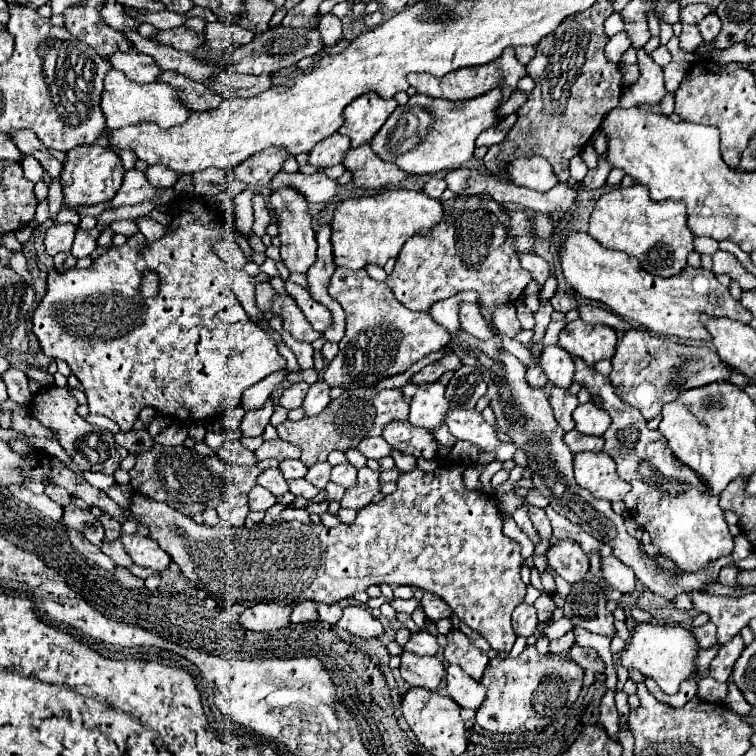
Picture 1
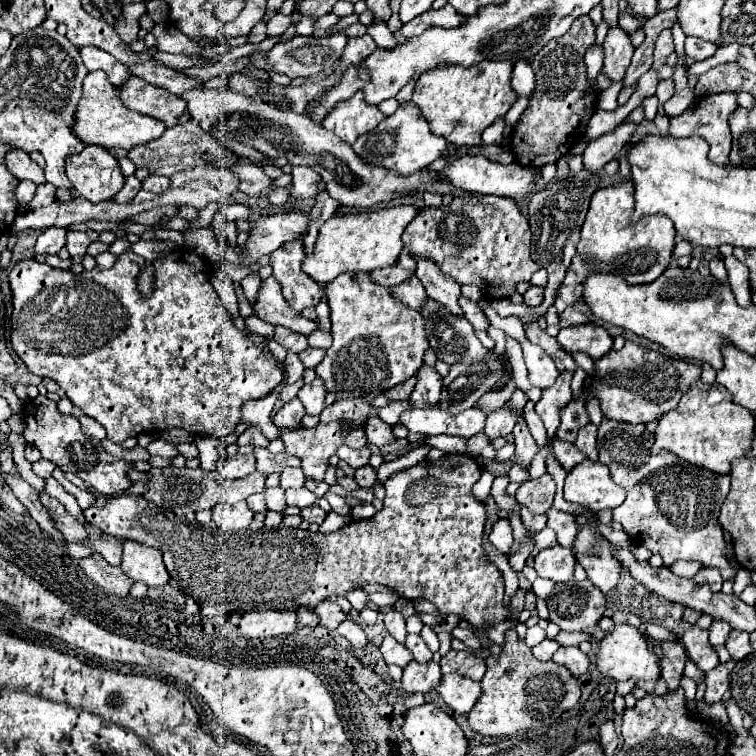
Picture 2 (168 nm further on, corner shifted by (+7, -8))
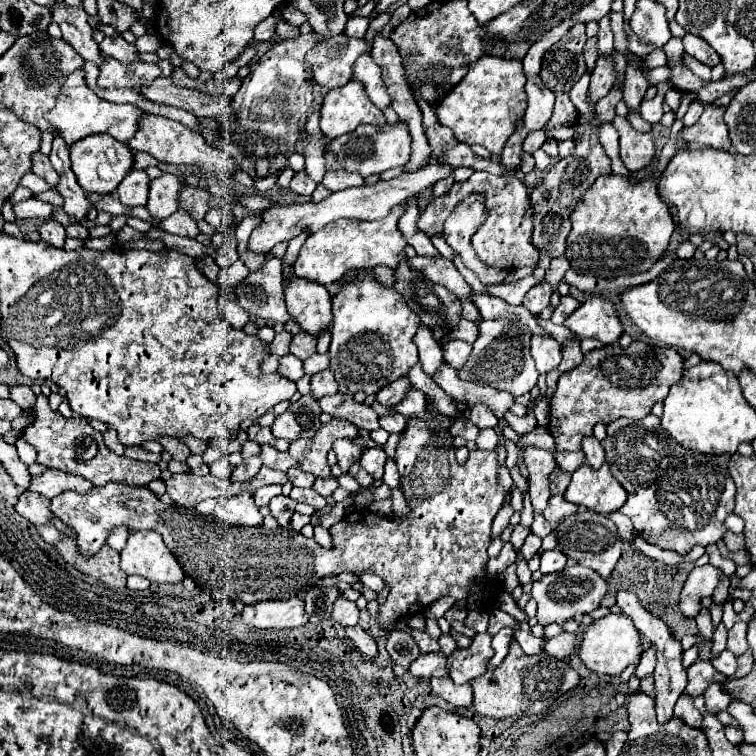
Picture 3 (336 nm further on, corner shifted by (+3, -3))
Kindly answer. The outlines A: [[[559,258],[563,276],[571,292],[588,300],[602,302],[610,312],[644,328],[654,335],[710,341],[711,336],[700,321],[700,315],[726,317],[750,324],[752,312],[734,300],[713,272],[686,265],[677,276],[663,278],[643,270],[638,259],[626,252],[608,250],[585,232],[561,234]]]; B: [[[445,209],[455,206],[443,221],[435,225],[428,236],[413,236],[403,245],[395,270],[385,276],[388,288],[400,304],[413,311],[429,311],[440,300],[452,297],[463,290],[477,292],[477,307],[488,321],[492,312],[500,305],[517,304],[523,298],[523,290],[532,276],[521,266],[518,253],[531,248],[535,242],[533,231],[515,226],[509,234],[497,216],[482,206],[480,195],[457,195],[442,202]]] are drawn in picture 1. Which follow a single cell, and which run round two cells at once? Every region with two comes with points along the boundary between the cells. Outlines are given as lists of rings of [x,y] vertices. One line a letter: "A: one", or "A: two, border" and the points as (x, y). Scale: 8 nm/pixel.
A: one
B: one

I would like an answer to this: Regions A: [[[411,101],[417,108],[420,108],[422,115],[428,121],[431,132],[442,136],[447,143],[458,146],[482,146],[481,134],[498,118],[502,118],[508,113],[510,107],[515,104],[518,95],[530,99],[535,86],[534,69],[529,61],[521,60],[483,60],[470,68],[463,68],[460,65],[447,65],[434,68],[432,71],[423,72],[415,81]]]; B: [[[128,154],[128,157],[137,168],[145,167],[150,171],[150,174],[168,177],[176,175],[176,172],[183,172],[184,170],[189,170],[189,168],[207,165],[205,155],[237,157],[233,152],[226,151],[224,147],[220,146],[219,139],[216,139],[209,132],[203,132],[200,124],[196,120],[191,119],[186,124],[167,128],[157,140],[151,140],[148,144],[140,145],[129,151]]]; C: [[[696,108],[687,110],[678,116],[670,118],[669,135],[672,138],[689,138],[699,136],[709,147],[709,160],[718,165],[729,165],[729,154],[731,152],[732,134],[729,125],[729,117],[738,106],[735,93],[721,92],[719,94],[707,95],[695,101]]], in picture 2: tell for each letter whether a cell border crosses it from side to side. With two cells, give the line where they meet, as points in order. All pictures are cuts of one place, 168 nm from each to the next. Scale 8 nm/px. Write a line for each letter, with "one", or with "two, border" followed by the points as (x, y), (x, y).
A: two, border (515, 62), (511, 71), (510, 87), (517, 95)
B: one
C: one

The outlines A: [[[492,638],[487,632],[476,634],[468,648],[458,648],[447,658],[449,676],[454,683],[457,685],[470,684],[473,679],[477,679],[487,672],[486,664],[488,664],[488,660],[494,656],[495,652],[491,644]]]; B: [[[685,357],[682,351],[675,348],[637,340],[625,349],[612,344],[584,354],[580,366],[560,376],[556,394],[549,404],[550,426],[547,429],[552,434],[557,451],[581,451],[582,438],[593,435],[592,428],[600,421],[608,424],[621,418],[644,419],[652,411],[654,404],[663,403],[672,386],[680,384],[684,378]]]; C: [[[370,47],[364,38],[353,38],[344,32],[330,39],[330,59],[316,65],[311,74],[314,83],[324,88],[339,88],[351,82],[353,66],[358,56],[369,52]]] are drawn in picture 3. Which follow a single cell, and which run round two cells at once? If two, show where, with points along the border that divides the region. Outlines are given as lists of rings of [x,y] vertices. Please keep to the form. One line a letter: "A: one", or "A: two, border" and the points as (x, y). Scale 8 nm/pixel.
A: one
B: one
C: one

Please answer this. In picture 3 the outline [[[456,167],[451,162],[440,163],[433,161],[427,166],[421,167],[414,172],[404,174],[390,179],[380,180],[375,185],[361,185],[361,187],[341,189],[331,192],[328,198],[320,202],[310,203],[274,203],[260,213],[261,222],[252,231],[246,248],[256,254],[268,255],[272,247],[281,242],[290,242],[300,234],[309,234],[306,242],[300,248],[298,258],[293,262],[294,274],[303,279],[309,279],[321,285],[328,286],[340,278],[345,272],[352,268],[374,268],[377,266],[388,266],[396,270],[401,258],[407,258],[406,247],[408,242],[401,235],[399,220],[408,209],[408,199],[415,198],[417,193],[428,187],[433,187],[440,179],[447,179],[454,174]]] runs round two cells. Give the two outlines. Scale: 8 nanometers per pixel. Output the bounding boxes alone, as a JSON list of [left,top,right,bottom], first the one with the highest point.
[[246,161,456,255],[293,203,408,286]]

